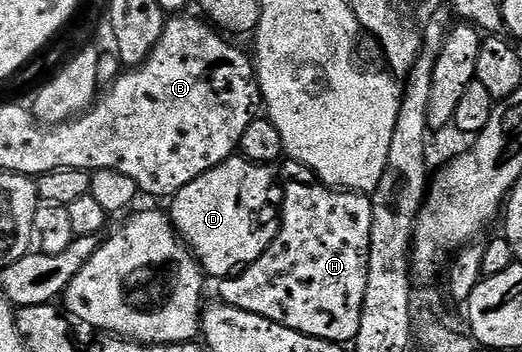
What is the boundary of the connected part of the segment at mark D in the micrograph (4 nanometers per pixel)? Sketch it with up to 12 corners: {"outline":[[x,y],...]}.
{"outline":[[231,156],[173,195],[179,239],[214,280],[278,235],[269,166]]}

